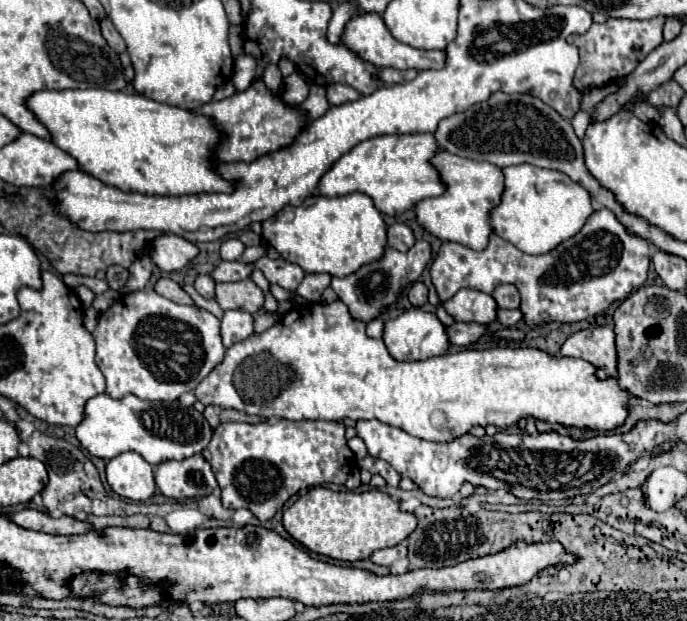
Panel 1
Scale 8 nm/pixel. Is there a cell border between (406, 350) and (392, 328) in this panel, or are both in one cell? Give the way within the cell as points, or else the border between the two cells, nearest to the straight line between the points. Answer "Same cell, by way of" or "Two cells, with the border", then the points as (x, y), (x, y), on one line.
Same cell, by way of (400, 338)

